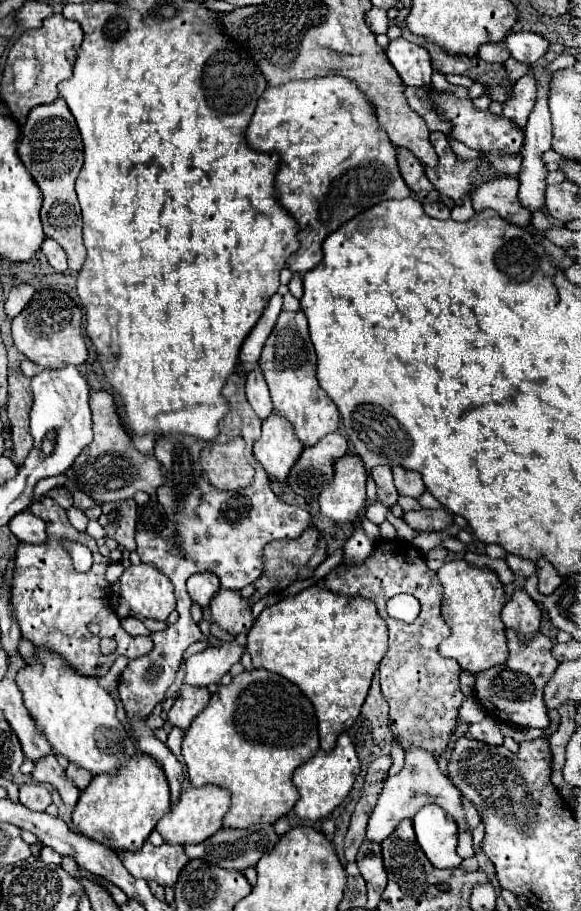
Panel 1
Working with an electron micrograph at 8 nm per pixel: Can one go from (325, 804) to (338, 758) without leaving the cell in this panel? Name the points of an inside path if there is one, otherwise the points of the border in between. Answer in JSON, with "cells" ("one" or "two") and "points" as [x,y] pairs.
{"cells":"one","points":[[330,782]]}

